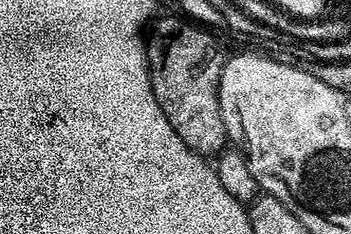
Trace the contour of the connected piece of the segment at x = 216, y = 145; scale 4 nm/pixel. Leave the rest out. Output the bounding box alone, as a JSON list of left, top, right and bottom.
[146,18,229,157]

